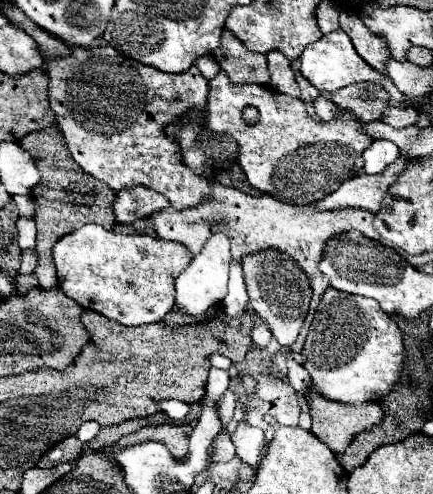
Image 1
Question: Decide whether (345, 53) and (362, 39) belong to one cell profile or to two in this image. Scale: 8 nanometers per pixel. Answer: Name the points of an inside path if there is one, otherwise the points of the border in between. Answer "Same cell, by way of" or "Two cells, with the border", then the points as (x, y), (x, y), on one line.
Two cells, with the border (340, 29), (349, 36), (357, 54), (367, 64), (370, 64), (379, 72), (386, 73)

